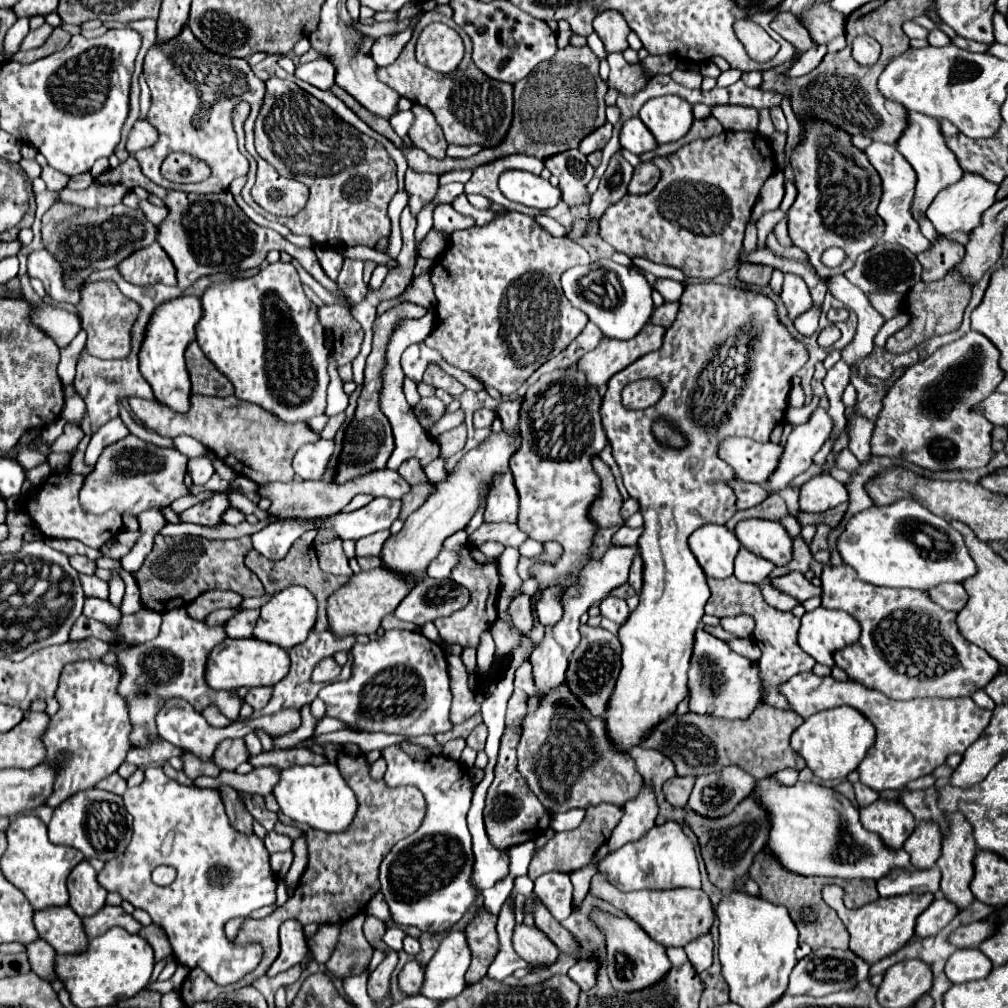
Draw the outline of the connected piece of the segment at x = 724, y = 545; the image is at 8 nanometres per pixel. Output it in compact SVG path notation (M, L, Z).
M705 524L689 536L689 548L709 578L729 578L739 552L737 536L725 526Z

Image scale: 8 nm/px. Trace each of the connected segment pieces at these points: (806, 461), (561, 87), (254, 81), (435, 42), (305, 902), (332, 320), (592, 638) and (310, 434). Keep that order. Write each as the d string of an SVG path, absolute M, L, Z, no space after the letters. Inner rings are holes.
M817 408L805 424L793 426L793 430L787 438L779 468L773 472L771 480L765 484L767 492L775 494L775 492L783 490L797 474L805 472L811 466L811 458L831 438L833 428L835 428L835 424L823 408Z
M567 46L563 50L557 50L557 54L551 60L539 64L531 72L531 76L519 80L513 88L513 98L515 98L513 124L511 124L509 134L503 140L503 144L499 144L497 148L481 150L477 156L471 156L465 160L457 160L457 158L437 160L437 158L427 156L423 150L419 150L415 146L405 146L403 140L395 134L395 130L391 128L391 124L387 120L367 112L361 104L355 104L355 100L351 100L351 96L347 96L347 92L343 92L341 88L333 86L331 90L375 132L389 138L403 152L409 168L419 170L419 172L431 172L437 176L453 172L453 170L475 170L477 166L489 164L489 162L509 156L509 154L529 154L539 160L547 160L547 156L555 156L559 152L577 148L585 136L589 136L593 130L597 130L599 126L603 126L607 122L605 100L603 100L603 96L607 92L607 84L599 78L599 60L589 50L589 46L581 46L581 48Z
M187 24L179 32L179 36L163 44L151 46L143 62L143 74L151 90L151 108L147 112L147 122L159 132L159 140L151 148L145 148L133 154L139 160L143 174L151 182L163 188L173 188L173 190L183 190L183 192L209 194L209 192L227 190L235 176L245 174L245 158L237 150L237 138L231 126L231 110L241 100L249 102L251 112L243 128L245 128L247 152L255 156L257 154L255 146L251 146L253 138L249 138L249 126L253 124L249 122L255 122L259 114L259 106L263 104L263 96L265 96L265 82L253 74L247 60L207 52L207 48L203 48L203 44L195 40ZM235 92L243 92L243 94L235 96ZM175 150L199 154L199 158L211 166L213 176L199 184L167 182L161 176L159 166L165 160L165 156Z
M429 24L417 40L417 60L431 70L449 74L463 60L465 46L461 36L447 24Z
M341 752L337 756L337 766L341 776L345 778L347 786L355 792L359 808L355 814L355 820L351 822L351 828L347 832L319 832L319 830L307 830L307 850L309 860L307 868L303 872L303 878L299 880L295 894L285 902L285 906L277 908L269 916L261 920L245 920L233 938L233 944L261 944L263 946L263 960L251 972L251 976L245 976L241 980L241 986L251 984L255 978L261 978L273 960L279 954L279 926L285 920L299 920L305 924L343 924L355 914L363 912L367 902L379 892L379 864L383 862L383 856L391 850L391 846L407 836L411 836L425 816L425 798L415 786L399 786L389 788L383 780L373 780L369 776L369 762L365 754L351 756L347 752Z
M337 304L321 306L319 320L325 328L331 328L333 332L333 338L335 338L333 358L337 366L349 364L361 350L361 342L363 342L361 324L351 316L347 308L341 308Z
M583 624L579 628L579 632L581 632L581 642L575 648L575 652L571 654L565 684L571 688L573 696L579 698L579 702L583 706L587 706L587 710L593 716L601 716L607 710L607 700L613 692L613 686L615 686L619 670L621 670L621 660L619 660L621 642L615 634L611 634L603 628L591 628L587 624Z
M191 396L191 408L185 414L177 414L161 402L149 402L143 398L129 398L129 406L139 418L139 422L155 430L159 436L175 438L187 434L207 446L219 460L231 466L239 476L255 480L257 484L269 482L291 482L295 472L291 468L291 460L299 446L307 442L317 442L319 434L315 434L307 424L285 424L265 412L263 408L229 398L213 398L213 396Z

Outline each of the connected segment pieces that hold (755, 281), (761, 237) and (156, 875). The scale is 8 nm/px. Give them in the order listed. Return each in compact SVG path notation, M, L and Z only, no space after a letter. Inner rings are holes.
M741 264L739 266L739 272L737 272L737 278L739 282L747 284L747 286L757 286L757 288L763 288L771 282L771 268L769 266L753 266L753 264Z
M779 208L769 212L765 212L763 216L756 222L757 226L757 249L762 250L766 247L766 239L773 230L779 220L785 218L786 213Z
M161 865L152 872L152 881L160 886L171 884L176 878L176 870L173 867Z

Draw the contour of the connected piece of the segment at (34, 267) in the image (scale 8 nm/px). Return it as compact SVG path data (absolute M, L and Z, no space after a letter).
M31 250L27 256L27 274L31 278L37 278L43 282L47 296L53 302L67 302L67 304L79 304L79 290L67 290L63 282L63 268L59 262L41 250Z

